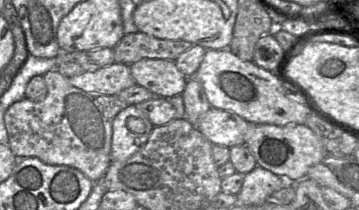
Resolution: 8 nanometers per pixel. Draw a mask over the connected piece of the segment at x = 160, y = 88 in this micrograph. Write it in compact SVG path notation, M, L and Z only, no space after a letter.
M144 58L132 63L130 71L137 85L167 99L182 95L188 79L173 60L167 59Z

